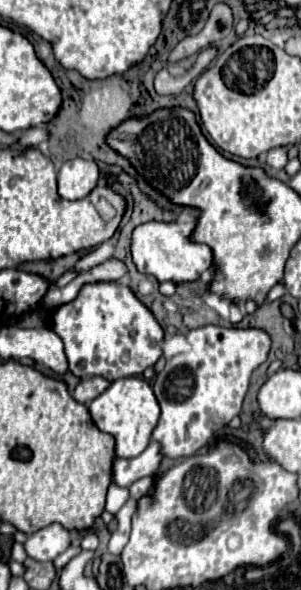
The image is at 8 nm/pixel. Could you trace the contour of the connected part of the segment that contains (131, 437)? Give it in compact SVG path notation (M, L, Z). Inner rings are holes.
M130 376L130 378L118 378L114 380L98 398L92 400L88 406L94 424L116 438L116 456L118 458L134 458L146 450L150 444L150 434L154 432L154 426L160 418L160 406L154 398L154 392L150 384L144 378Z

